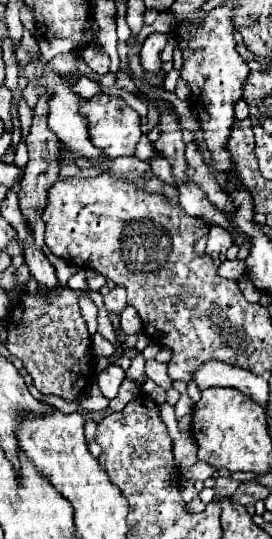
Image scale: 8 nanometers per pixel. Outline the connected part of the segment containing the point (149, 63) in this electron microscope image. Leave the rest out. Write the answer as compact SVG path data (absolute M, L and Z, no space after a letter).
M152 34L146 38L144 46L142 46L142 52L140 52L140 64L144 70L156 74L156 76L166 76L162 70L160 70L160 50L166 46L168 42L168 36L166 34Z

